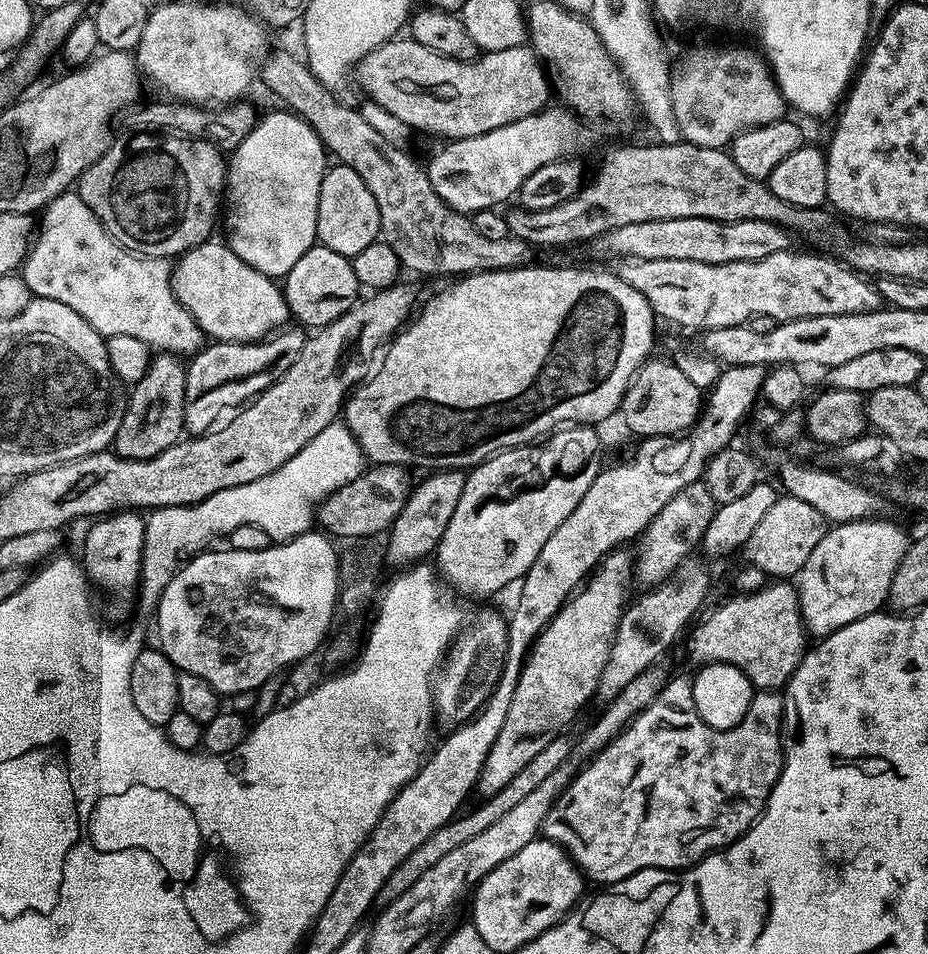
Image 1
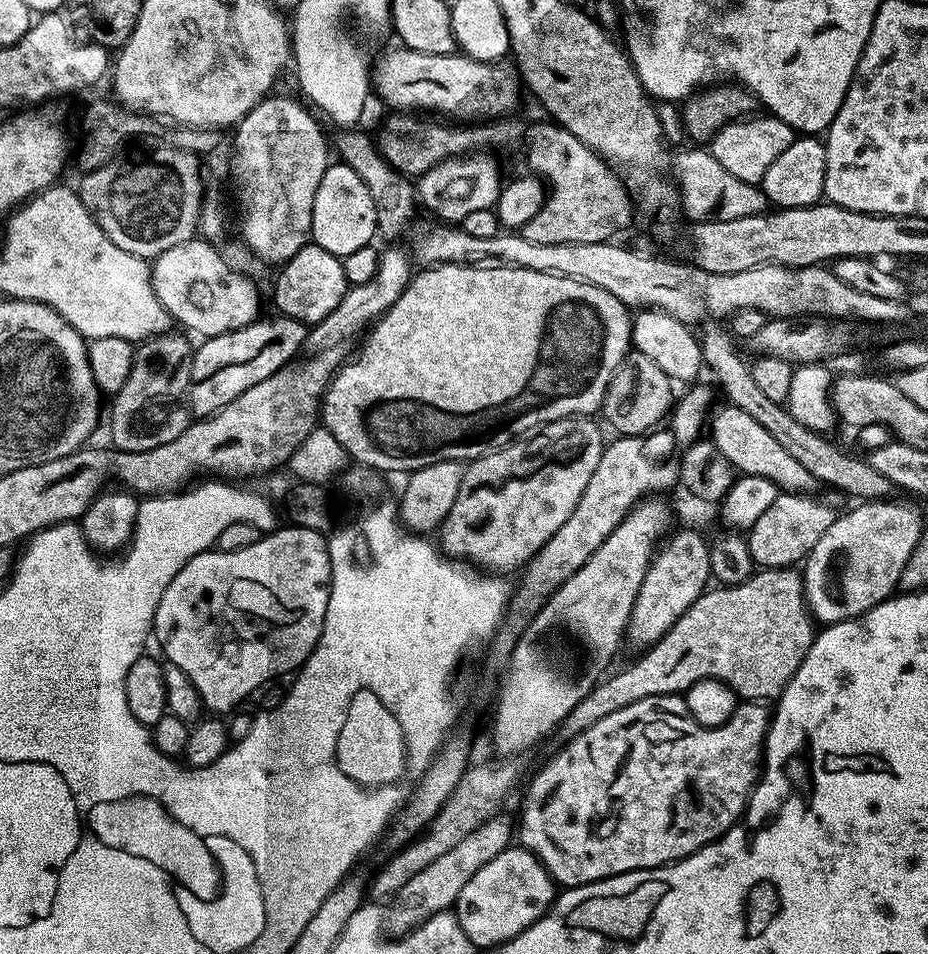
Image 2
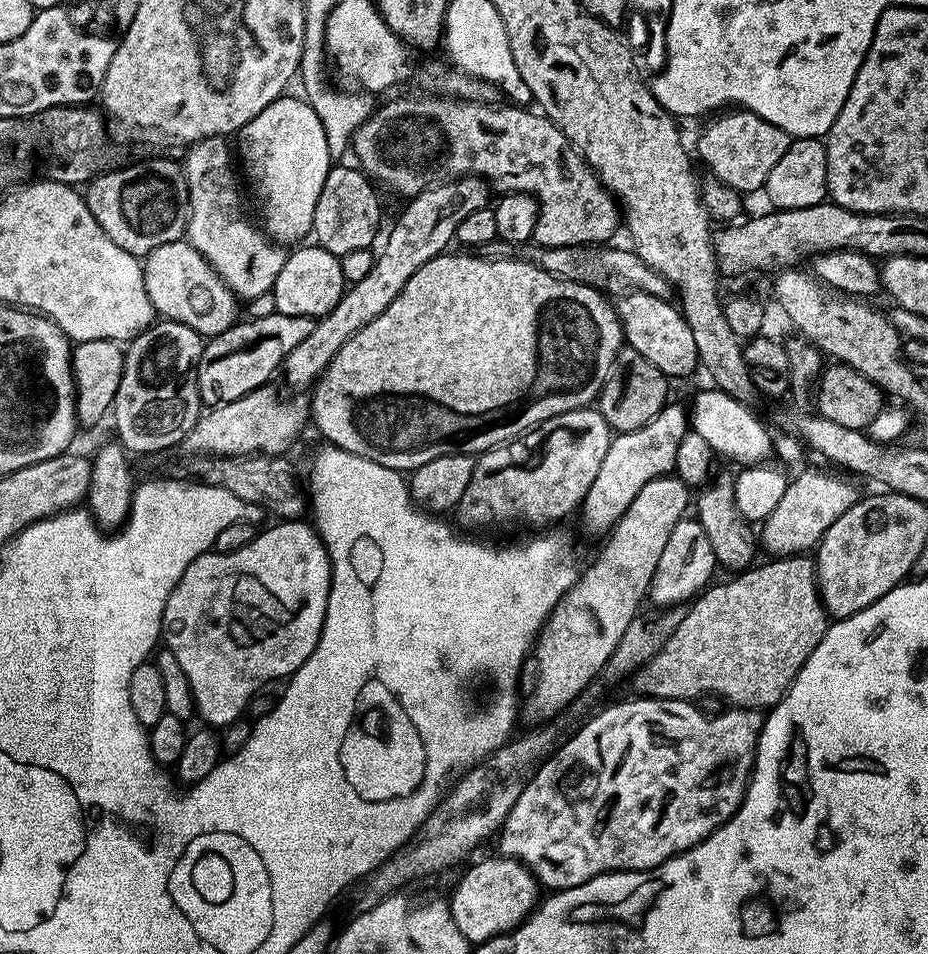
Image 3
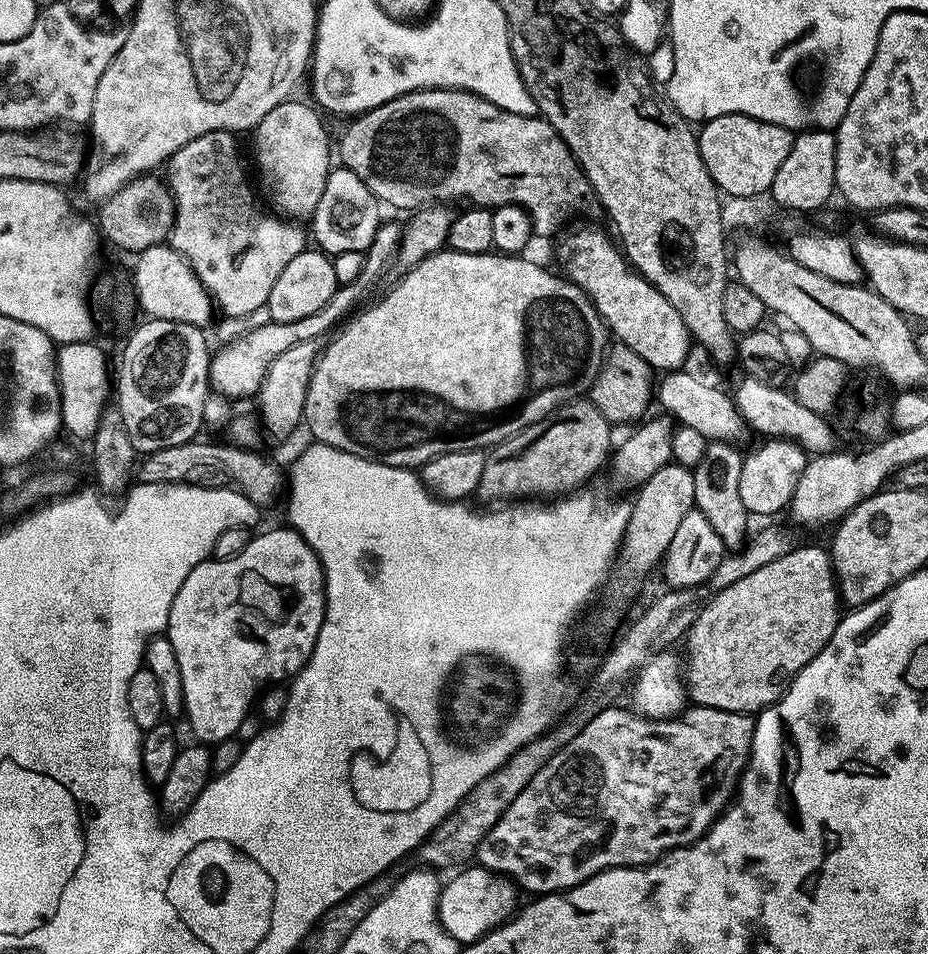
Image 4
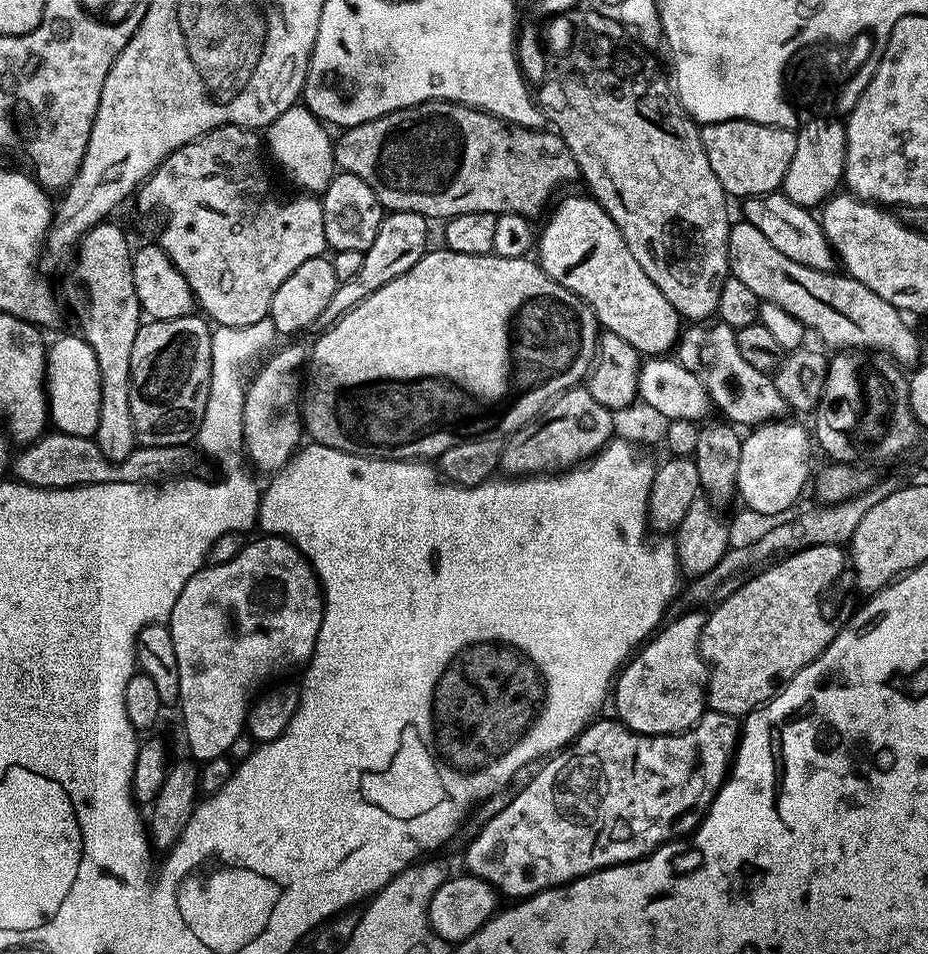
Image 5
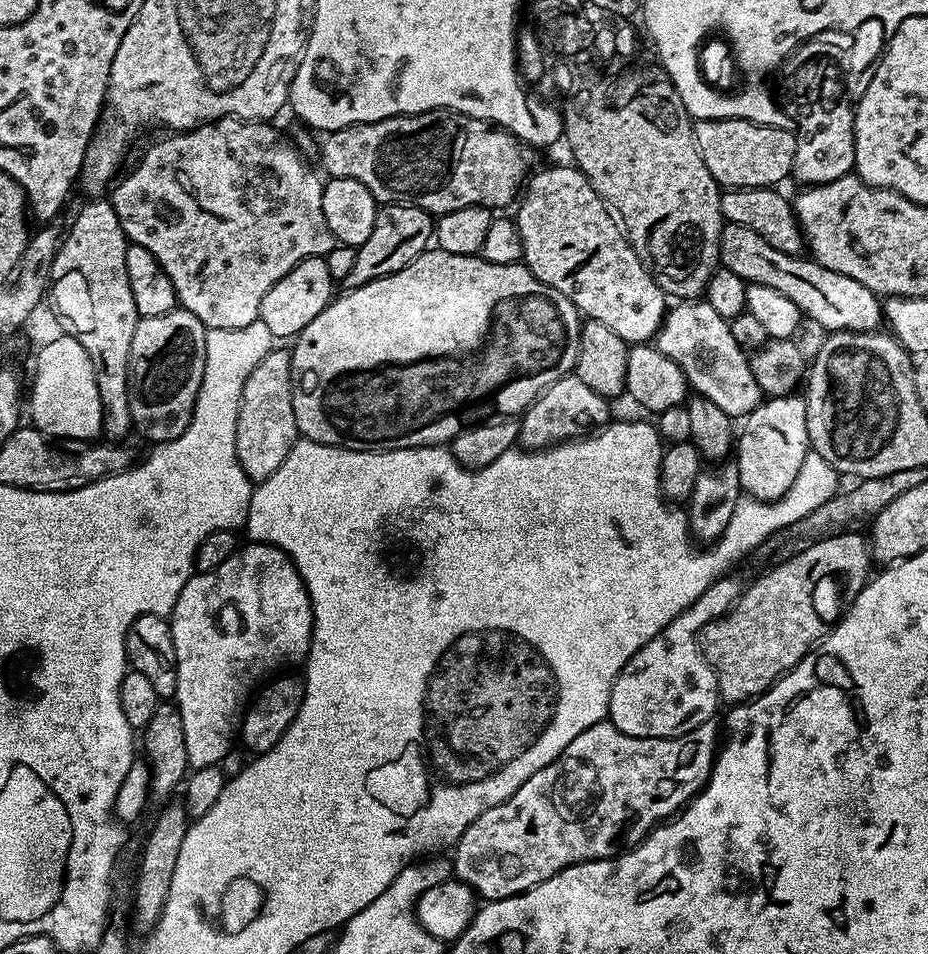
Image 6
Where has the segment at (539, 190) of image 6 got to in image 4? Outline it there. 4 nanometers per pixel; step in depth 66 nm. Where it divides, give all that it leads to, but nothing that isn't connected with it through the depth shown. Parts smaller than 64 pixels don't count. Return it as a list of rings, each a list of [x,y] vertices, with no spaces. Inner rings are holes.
[[[580,228],[570,233],[556,252],[560,259],[559,271],[592,299],[607,331],[611,335],[613,332],[619,343],[634,350],[634,354],[641,356],[653,370],[683,369],[690,337],[678,310],[626,262],[623,251],[613,244],[606,233],[596,228]]]

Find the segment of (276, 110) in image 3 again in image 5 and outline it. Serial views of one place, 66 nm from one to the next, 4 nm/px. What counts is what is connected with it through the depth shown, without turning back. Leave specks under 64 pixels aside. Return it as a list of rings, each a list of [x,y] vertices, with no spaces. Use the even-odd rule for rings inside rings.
[[[300,102],[282,110],[282,114],[278,114],[278,118],[274,118],[274,122],[266,129],[266,148],[271,159],[273,156],[280,163],[281,170],[300,187],[297,189],[308,194],[322,194],[338,172],[334,140],[328,137],[327,131],[329,129],[324,121]]]

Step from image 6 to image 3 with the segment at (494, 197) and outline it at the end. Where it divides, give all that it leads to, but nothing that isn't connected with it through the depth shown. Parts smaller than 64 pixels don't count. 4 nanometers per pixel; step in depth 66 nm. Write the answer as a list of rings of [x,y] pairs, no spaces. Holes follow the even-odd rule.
[[[420,94],[424,96],[404,96],[401,100],[388,100],[384,105],[377,107],[369,116],[367,122],[352,135],[352,142],[350,145],[351,155],[356,155],[355,163],[373,181],[385,184],[388,188],[393,188],[396,192],[401,192],[404,198],[411,198],[417,196],[418,193],[423,192],[426,188],[431,188],[432,185],[441,183],[446,180],[453,179],[457,176],[471,176],[473,174],[488,181],[489,185],[496,184],[501,189],[501,193],[507,194],[510,192],[526,192],[529,196],[536,197],[538,211],[540,214],[540,221],[536,223],[536,231],[534,233],[534,240],[541,248],[557,248],[558,246],[570,246],[571,248],[577,246],[600,246],[608,240],[616,232],[616,227],[619,229],[622,224],[622,209],[615,196],[605,188],[604,183],[596,177],[592,171],[588,161],[576,151],[576,147],[566,138],[566,134],[562,134],[562,130],[549,120],[547,116],[541,114],[539,111],[527,112],[529,109],[524,106],[513,106],[511,103],[504,102],[481,102],[479,100],[462,100],[453,98],[447,94]]]

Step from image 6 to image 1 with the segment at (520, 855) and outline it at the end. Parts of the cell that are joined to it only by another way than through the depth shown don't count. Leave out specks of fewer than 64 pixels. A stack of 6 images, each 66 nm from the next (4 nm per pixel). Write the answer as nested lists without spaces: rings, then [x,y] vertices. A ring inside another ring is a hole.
[[[671,677],[667,683],[665,683],[663,690],[657,694],[655,700],[653,700],[652,703],[647,704],[644,709],[642,709],[641,712],[639,712],[636,717],[634,717],[634,719],[619,732],[615,740],[611,740],[610,743],[608,743],[604,748],[601,748],[595,756],[591,757],[591,759],[589,759],[587,763],[585,763],[583,767],[581,767],[579,771],[573,775],[571,782],[565,786],[563,792],[560,793],[559,798],[556,799],[556,803],[552,805],[551,810],[549,810],[546,814],[544,827],[542,829],[543,839],[553,840],[556,844],[560,845],[560,847],[572,857],[572,861],[576,863],[576,867],[580,869],[581,873],[583,873],[589,881],[597,880],[597,882],[600,883],[600,886],[607,886],[610,884],[616,884],[620,880],[626,879],[630,874],[640,872],[644,868],[667,868],[669,870],[683,870],[685,868],[691,868],[693,864],[697,864],[697,862],[704,859],[705,856],[709,856],[712,852],[719,852],[721,848],[727,848],[729,844],[733,844],[739,836],[743,836],[744,833],[751,828],[753,822],[755,822],[755,820],[760,816],[760,813],[763,812],[764,801],[768,799],[770,790],[778,782],[780,771],[784,765],[784,745],[782,743],[782,717],[784,715],[784,701],[781,693],[776,690],[757,691],[752,699],[752,704],[749,706],[749,709],[746,710],[746,716],[742,718],[740,724],[735,725],[733,729],[726,729],[726,731],[723,732],[722,730],[712,729],[695,712],[694,702],[691,698],[691,686],[691,679],[689,677],[674,679]]]

